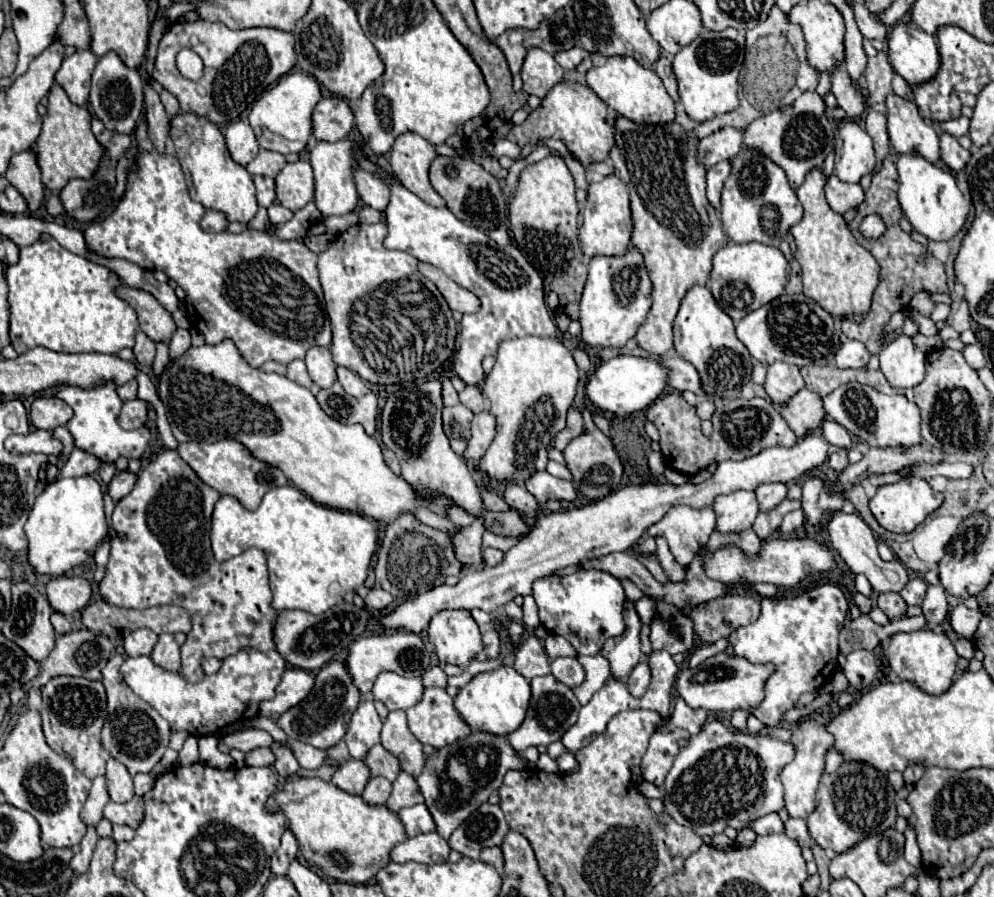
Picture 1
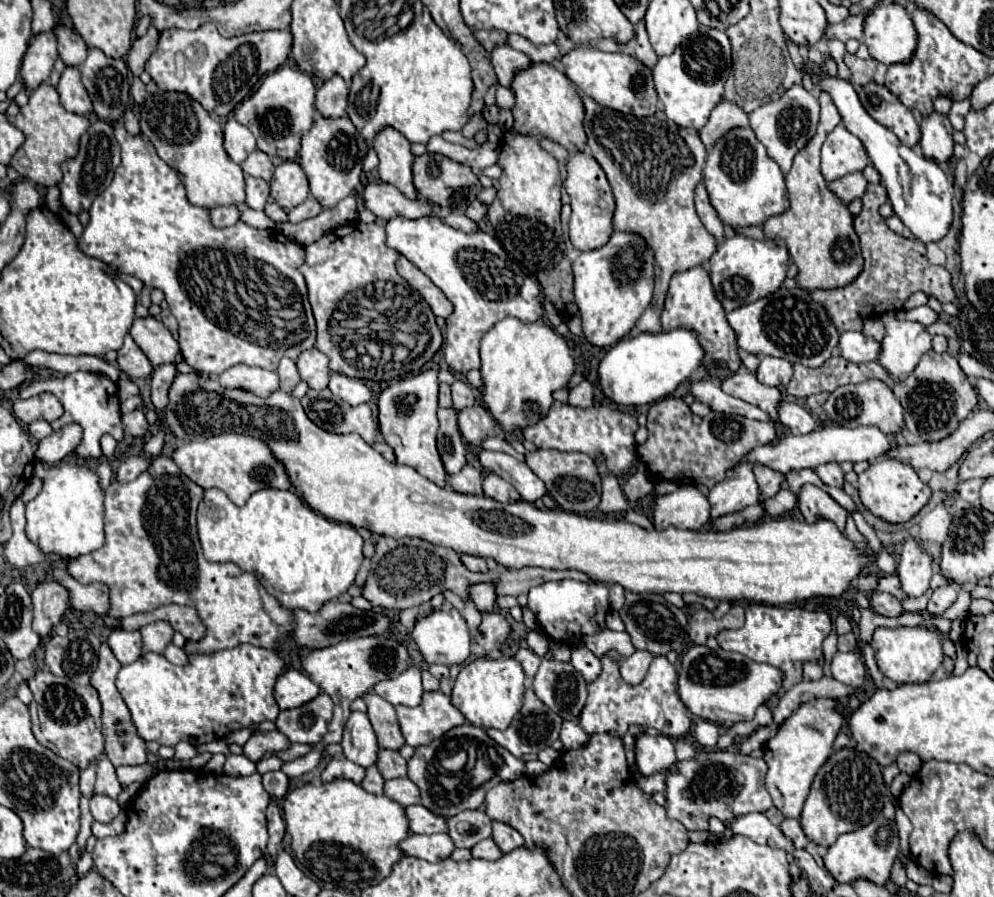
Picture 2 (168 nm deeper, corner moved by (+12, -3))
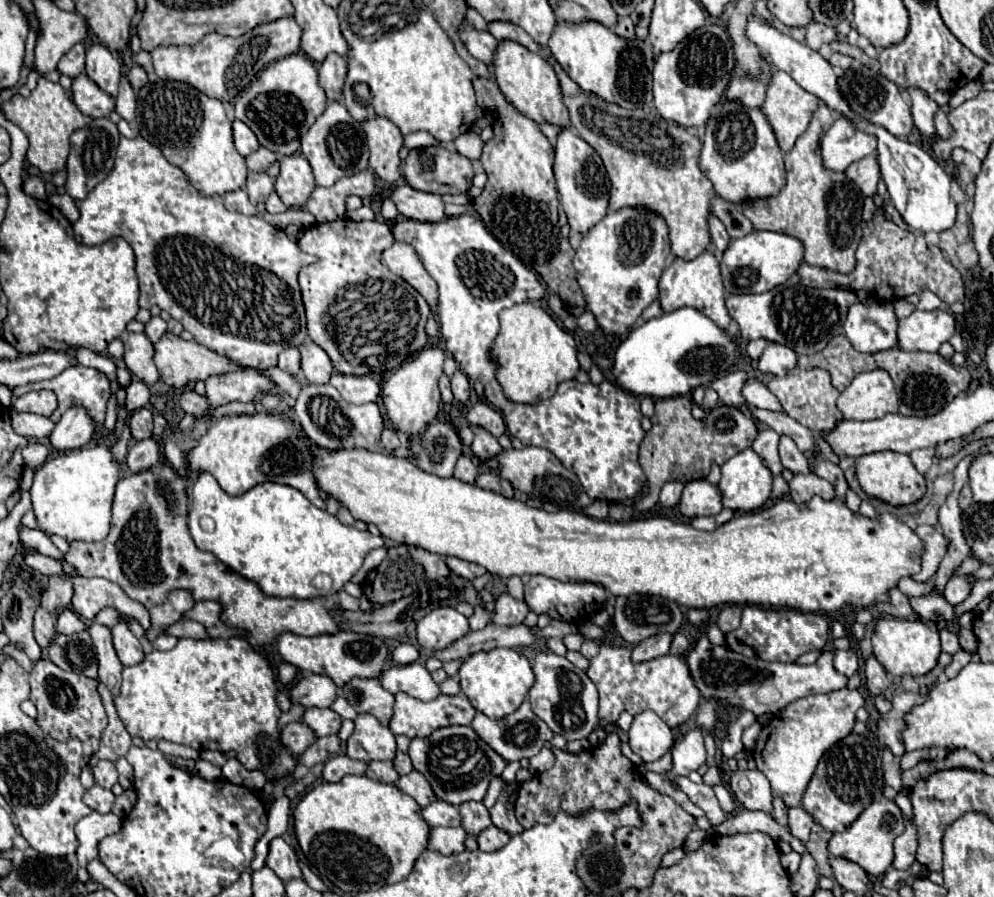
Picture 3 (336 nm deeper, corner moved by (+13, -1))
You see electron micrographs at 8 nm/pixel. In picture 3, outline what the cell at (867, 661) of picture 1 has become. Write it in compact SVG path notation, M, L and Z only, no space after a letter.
M848 649L848 651L836 651L836 653L834 653L834 667L836 667L836 671L840 671L842 675L852 677L852 675L858 671L858 667L860 667L860 657L858 657L858 653L852 651L852 649Z

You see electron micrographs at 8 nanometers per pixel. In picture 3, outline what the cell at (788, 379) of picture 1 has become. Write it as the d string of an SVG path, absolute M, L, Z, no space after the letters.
M774 341L768 343L764 355L758 361L758 369L766 375L784 377L796 367L796 353L786 345L776 345Z

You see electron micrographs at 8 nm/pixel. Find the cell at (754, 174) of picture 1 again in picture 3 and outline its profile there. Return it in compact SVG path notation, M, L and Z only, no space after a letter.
M722 99L712 109L706 123L700 169L706 171L706 177L712 181L716 195L732 203L740 203L742 199L772 197L786 185L784 151L778 147L768 119L760 107L752 109L740 101Z

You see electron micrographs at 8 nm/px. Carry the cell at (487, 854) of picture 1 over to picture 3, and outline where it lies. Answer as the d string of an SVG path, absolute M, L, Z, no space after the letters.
M490 825L488 829L484 829L484 833L478 835L478 845L482 851L498 851L508 841L510 841L510 835L506 831L498 829L496 825Z

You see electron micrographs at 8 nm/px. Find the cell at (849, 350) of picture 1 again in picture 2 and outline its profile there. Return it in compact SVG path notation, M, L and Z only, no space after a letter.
M845 331L839 337L839 355L851 363L867 363L873 361L879 353L879 343L867 339L859 331Z

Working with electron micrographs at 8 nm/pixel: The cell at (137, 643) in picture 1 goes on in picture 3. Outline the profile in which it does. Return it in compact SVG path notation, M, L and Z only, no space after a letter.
M124 623L114 625L112 635L114 635L114 649L116 649L118 659L122 661L122 665L126 665L126 667L138 665L144 659L142 645L134 637L134 633L128 629L128 625L124 625Z

